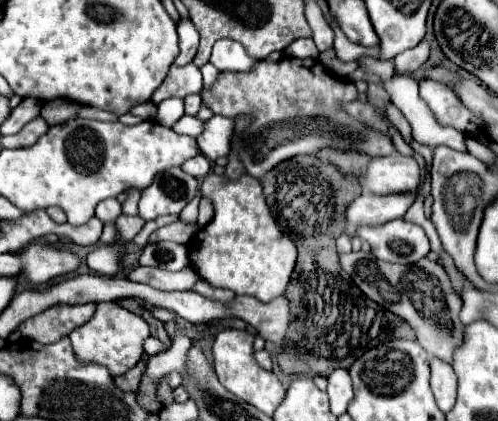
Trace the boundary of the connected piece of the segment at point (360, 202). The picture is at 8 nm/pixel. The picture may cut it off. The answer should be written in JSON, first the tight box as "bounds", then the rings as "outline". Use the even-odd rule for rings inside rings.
{"bounds":[347,191,417,233],"outline":[[[363,191],[347,209],[349,233],[359,225],[381,225],[391,219],[399,219],[413,205],[417,193],[391,193],[391,195],[375,195]]]}

